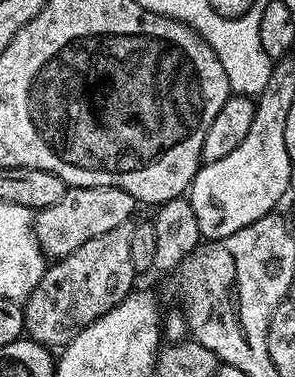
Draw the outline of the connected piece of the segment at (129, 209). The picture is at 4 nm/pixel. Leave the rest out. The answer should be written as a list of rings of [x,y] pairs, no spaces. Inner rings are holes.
[[[77,187],[68,188],[65,196],[57,199],[53,207],[45,207],[35,213],[35,233],[39,237],[39,246],[48,258],[58,259],[77,251],[89,239],[97,239],[97,235],[105,235],[105,231],[113,231],[113,227],[121,227],[121,223],[134,218],[137,202],[129,191],[121,191],[121,187]]]

